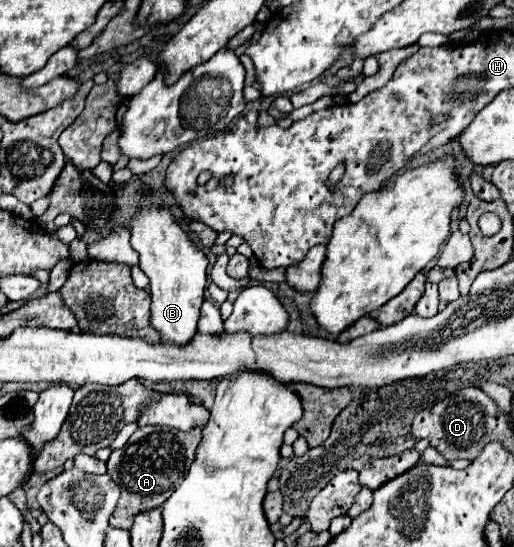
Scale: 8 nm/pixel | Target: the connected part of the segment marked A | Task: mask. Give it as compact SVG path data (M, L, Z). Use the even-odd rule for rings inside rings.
M144 426L138 428L122 448L114 450L106 464L108 476L120 488L120 500L116 512L110 516L110 526L130 530L136 514L162 506L164 500L168 500L168 496L182 484L186 476L186 460L190 466L200 438L200 428L192 428L192 432L180 432L164 426Z

